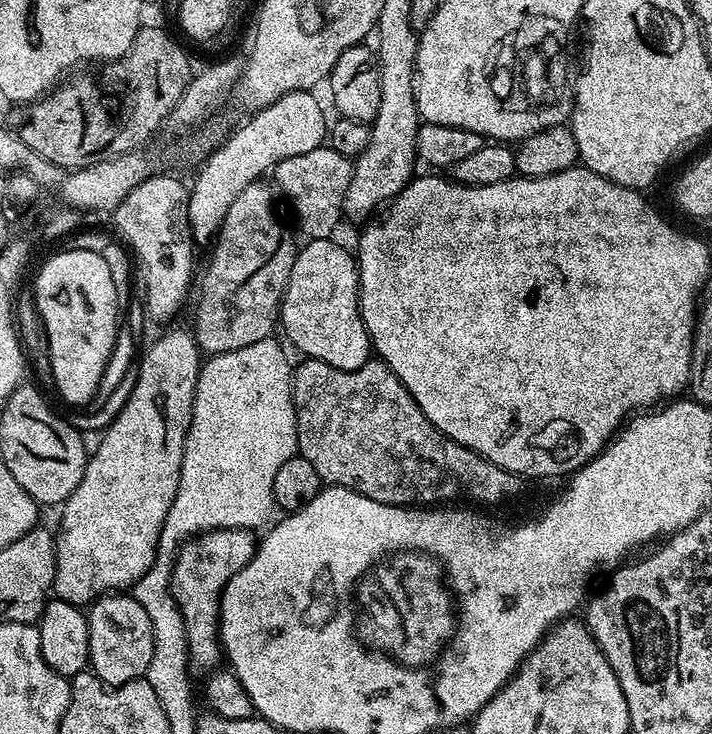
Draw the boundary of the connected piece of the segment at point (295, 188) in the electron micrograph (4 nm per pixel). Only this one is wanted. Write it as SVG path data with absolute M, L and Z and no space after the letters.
M321 146L307 154L294 154L294 158L282 158L274 169L275 187L288 199L292 216L300 232L308 240L326 240L333 235L336 223L344 216L346 186L350 186L353 161L338 154L338 150Z

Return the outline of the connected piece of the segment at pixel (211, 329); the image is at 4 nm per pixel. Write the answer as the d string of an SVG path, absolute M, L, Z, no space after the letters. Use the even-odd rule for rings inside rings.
M258 179L248 184L246 190L230 202L230 210L226 210L226 218L222 218L222 226L211 245L212 257L204 268L204 277L198 280L200 297L196 300L196 321L190 324L190 331L201 353L208 356L242 350L242 346L269 339L273 335L272 327L275 329L278 324L280 303L294 266L298 244L292 241L287 226L276 217L276 208L272 205L273 185L264 183L263 179Z

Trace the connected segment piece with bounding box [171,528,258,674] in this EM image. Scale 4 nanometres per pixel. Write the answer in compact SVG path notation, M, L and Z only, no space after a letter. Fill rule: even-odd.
M219 528L202 532L180 545L176 553L176 566L172 570L172 597L180 607L180 613L188 635L188 663L200 674L207 674L222 660L220 643L220 595L242 566L256 553L258 540L246 528Z

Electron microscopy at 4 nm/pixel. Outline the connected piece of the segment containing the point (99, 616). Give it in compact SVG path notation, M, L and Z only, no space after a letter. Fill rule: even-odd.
M109 594L92 601L87 609L90 626L91 671L106 685L125 684L147 677L150 658L154 654L154 634L150 614L138 606L130 594Z

